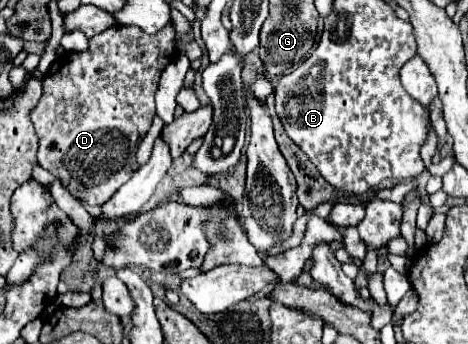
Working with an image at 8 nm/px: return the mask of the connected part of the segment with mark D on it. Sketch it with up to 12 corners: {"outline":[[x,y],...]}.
{"outline":[[174,24],[64,52],[38,164],[102,206],[136,172]]}

